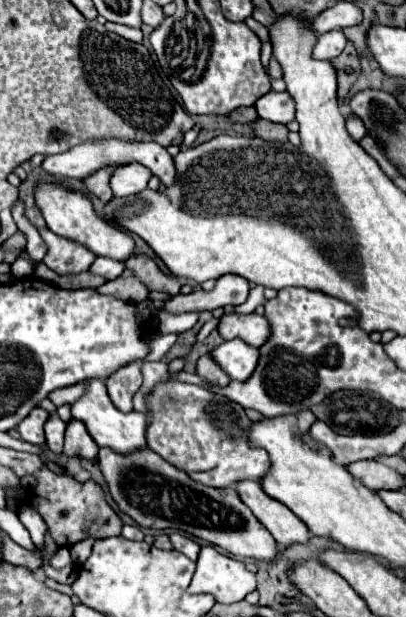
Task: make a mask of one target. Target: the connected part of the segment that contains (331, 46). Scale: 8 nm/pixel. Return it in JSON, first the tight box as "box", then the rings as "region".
{"box":[312,29,346,61],"region":[[[340,29],[328,31],[328,33],[318,37],[318,41],[314,45],[314,51],[312,51],[312,57],[322,59],[322,61],[332,61],[342,53],[344,45],[346,45],[346,37]]]}

